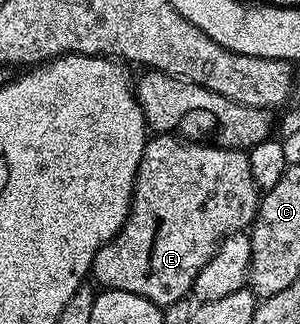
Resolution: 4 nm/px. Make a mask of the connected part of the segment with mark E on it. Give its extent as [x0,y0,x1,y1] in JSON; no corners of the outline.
[90,133,262,307]

